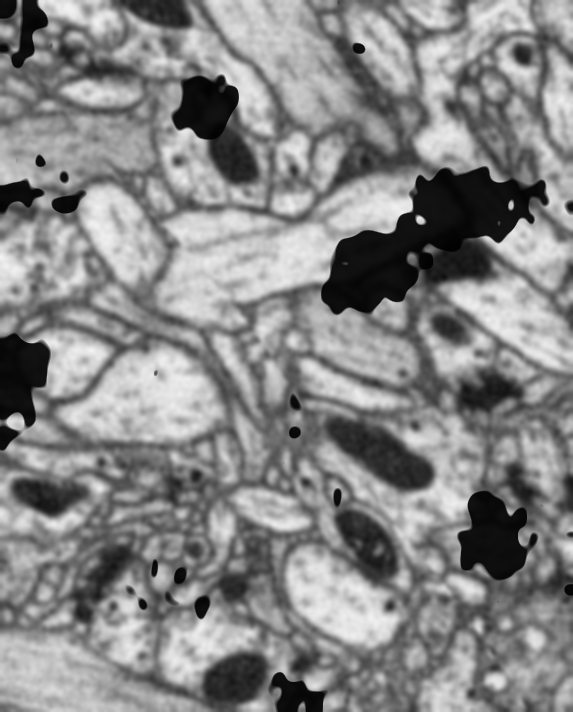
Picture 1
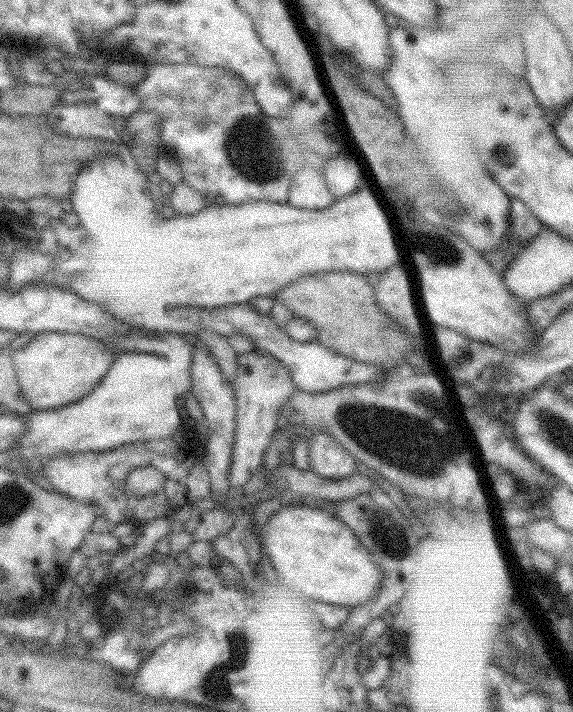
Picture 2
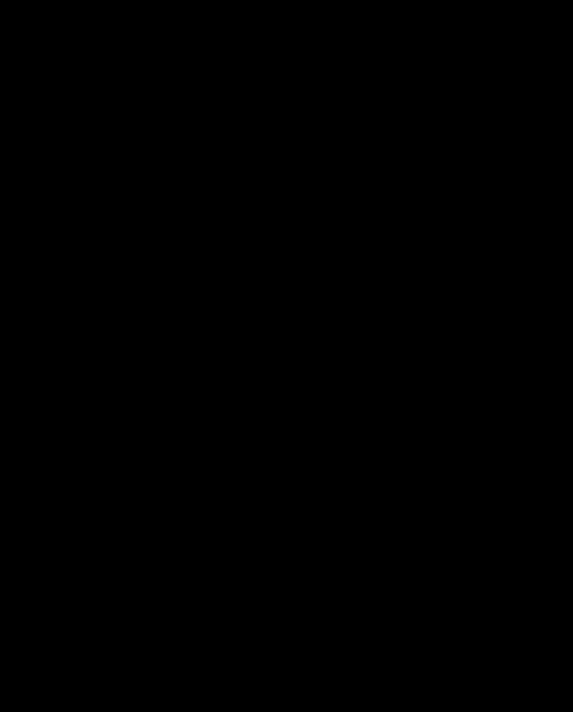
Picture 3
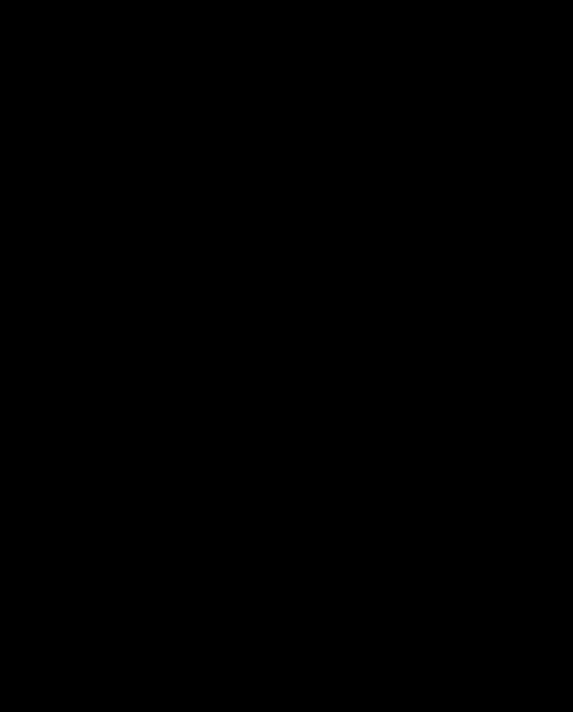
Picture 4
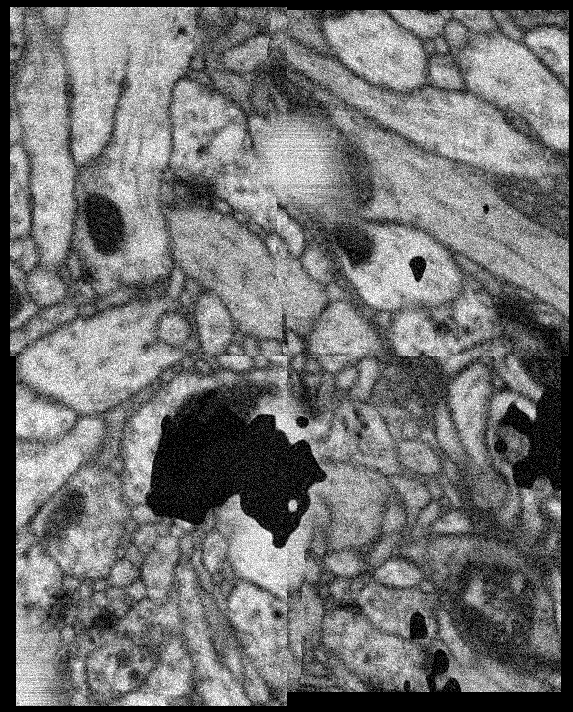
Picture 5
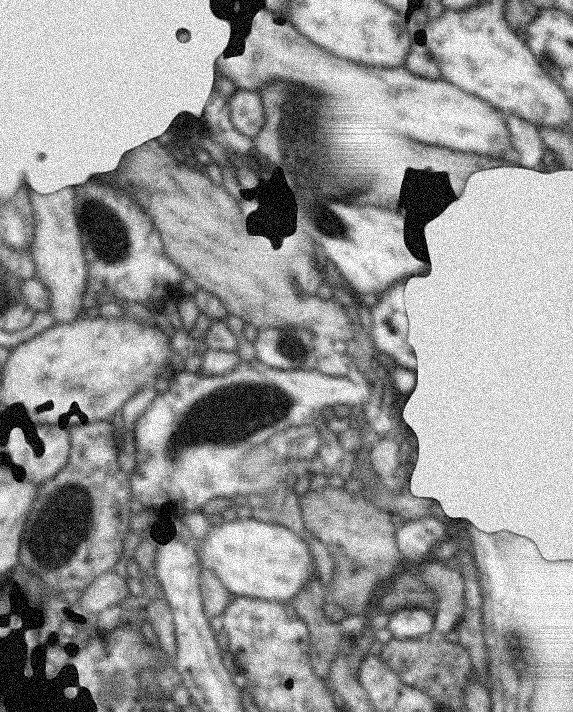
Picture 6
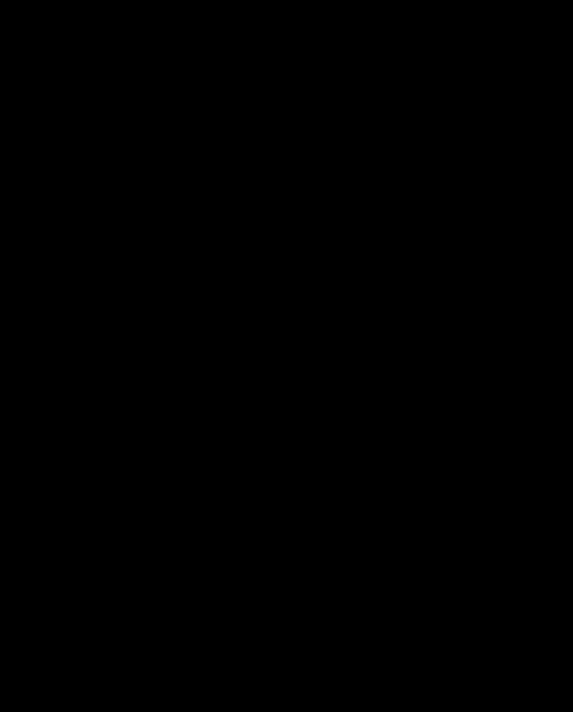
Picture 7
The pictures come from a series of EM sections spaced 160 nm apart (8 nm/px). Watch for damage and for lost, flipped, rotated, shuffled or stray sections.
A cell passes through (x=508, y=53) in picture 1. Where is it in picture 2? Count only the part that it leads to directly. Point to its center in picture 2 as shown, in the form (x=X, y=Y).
(x=507, y=56)

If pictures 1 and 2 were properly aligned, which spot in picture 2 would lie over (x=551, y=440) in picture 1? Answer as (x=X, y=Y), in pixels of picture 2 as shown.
(x=540, y=444)

